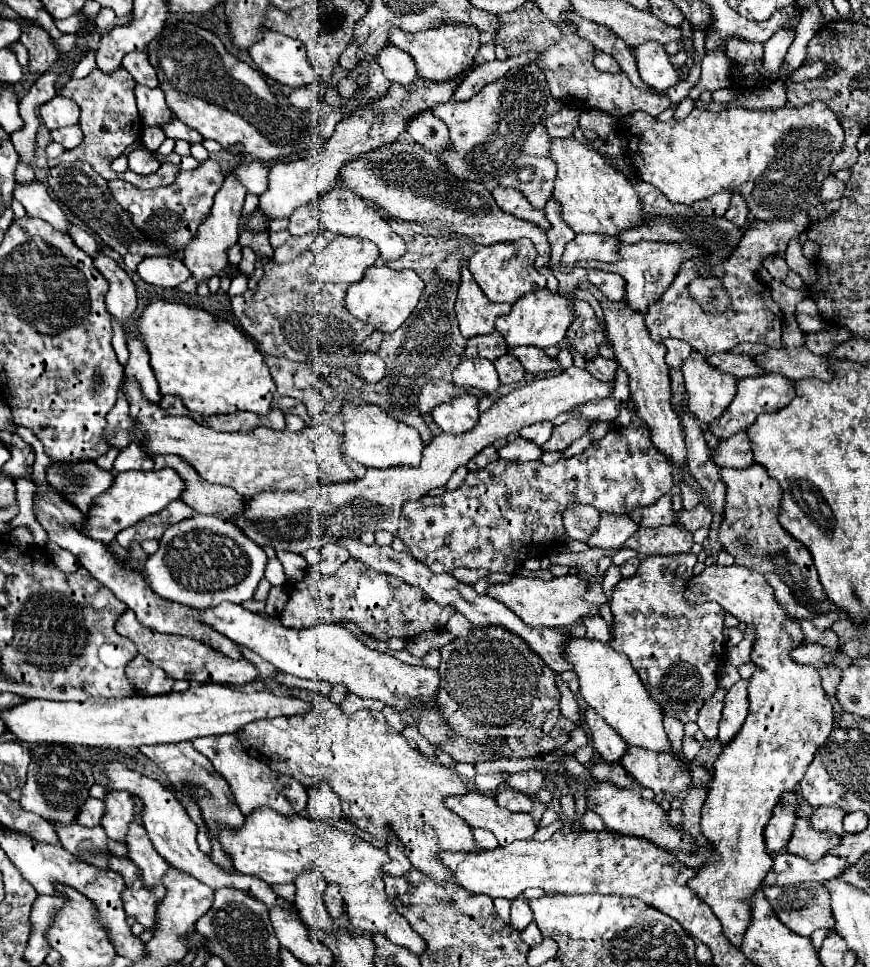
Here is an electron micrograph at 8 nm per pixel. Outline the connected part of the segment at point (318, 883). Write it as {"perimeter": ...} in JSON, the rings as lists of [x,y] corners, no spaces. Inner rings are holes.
{"perimeter":[[[318,869],[304,871],[296,881],[296,907],[310,929],[332,931],[336,923],[330,919],[324,905],[324,889],[326,881]]]}

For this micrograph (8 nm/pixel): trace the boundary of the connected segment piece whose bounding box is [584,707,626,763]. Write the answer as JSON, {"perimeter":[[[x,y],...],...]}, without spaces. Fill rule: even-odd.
{"perimeter":[[[586,707],[584,721],[590,729],[594,749],[610,763],[620,761],[620,757],[626,753],[626,743],[620,739],[620,735],[592,707]]]}

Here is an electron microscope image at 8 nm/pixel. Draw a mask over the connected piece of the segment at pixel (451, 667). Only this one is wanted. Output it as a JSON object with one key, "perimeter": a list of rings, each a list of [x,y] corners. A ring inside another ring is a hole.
{"perimeter":[[[486,627],[486,629],[472,629],[472,633],[464,639],[456,639],[454,643],[440,649],[442,661],[438,667],[440,673],[440,693],[438,703],[442,707],[444,717],[452,725],[454,733],[466,737],[470,743],[458,743],[458,739],[444,743],[440,749],[452,755],[454,761],[462,763],[476,763],[490,759],[488,753],[480,749],[488,737],[504,737],[502,743],[502,757],[540,757],[548,751],[560,749],[570,741],[570,733],[576,729],[576,723],[566,719],[560,713],[560,691],[554,685],[554,671],[526,647],[522,639],[512,635],[510,631],[502,631],[502,627]]]}

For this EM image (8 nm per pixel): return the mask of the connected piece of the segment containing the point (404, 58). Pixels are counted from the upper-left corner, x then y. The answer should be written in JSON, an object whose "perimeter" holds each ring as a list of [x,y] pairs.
{"perimeter":[[[386,45],[378,53],[378,63],[386,75],[388,81],[400,83],[400,85],[410,85],[414,79],[418,79],[418,69],[414,67],[414,59],[406,55],[406,51],[400,51],[394,45]]]}

